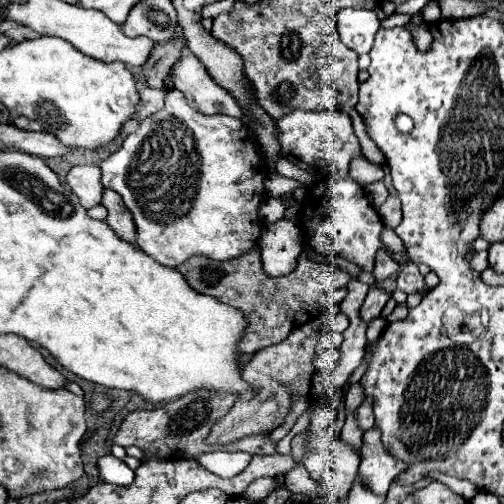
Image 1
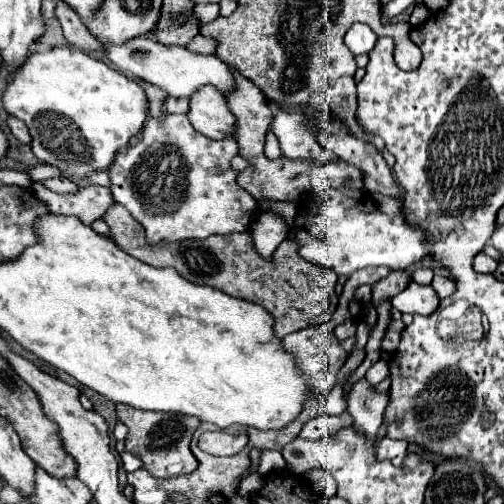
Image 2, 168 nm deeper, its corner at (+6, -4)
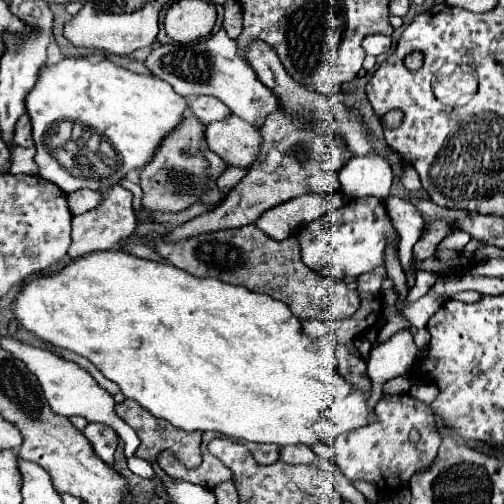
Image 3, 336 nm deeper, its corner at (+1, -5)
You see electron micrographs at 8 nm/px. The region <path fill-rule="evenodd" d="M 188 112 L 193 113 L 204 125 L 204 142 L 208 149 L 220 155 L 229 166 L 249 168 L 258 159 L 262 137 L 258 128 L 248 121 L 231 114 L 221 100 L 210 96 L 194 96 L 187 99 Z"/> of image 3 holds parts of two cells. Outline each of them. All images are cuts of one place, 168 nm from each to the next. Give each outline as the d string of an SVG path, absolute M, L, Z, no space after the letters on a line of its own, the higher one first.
M194 96L187 99L188 112L193 113L203 125L230 116L231 110L221 100L210 96Z
M230 114L204 126L204 142L229 166L247 169L258 159L262 137L258 128Z

